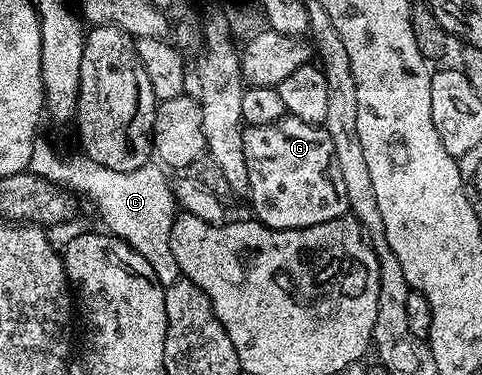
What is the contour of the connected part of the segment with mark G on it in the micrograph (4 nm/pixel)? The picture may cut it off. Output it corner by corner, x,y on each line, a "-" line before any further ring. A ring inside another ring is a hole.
285,116
273,124
244,126
245,165
249,168
249,201
255,209
254,217
274,230
313,228
313,224
325,224
325,220
341,218
348,213
345,180
341,180
341,168
337,168
337,156
333,152
333,140
322,126
305,124
305,120

